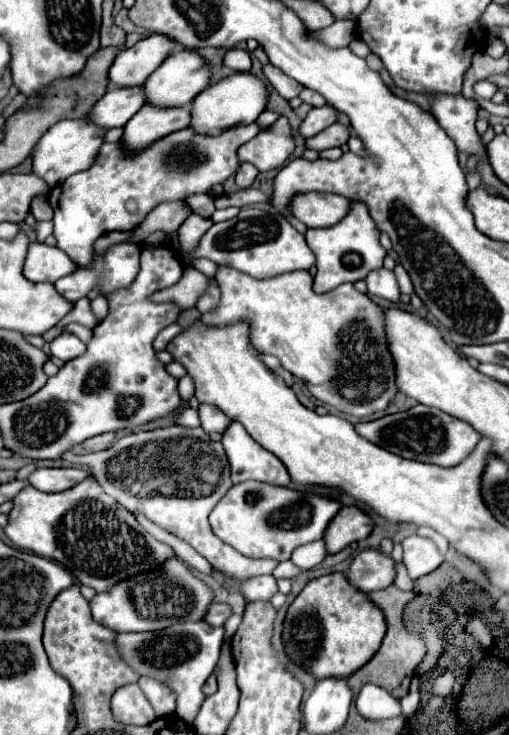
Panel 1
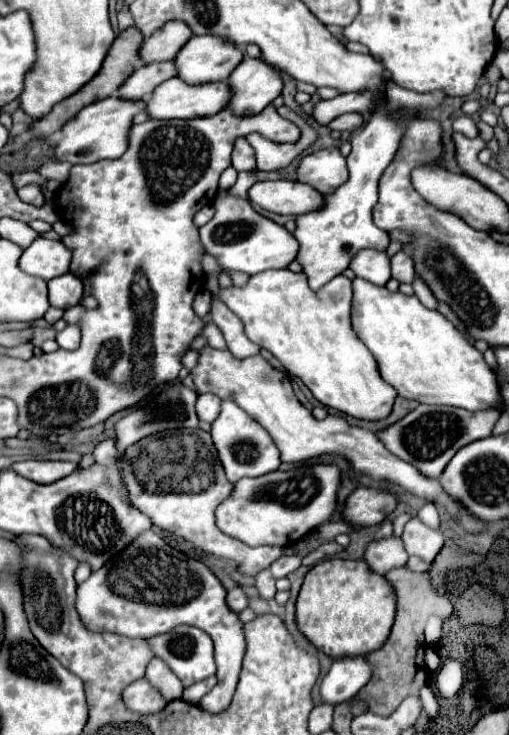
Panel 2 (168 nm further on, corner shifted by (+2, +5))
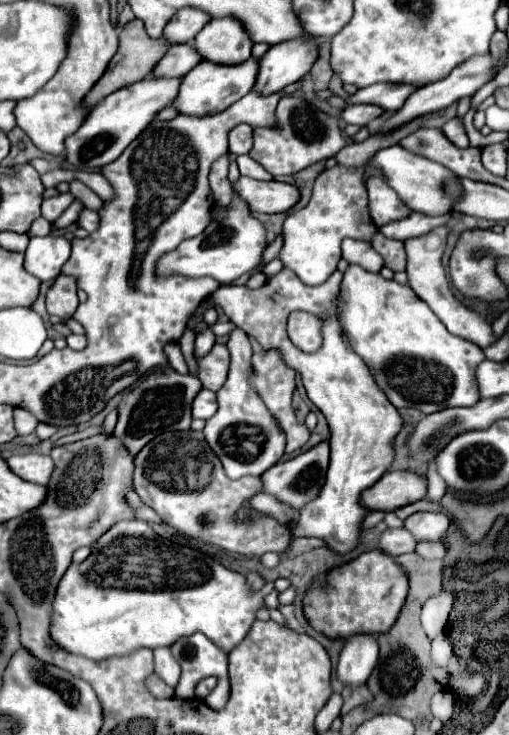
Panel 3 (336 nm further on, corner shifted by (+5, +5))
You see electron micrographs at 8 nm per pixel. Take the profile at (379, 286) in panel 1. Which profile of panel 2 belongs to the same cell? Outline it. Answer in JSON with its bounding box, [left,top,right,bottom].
[349,250,391,286]

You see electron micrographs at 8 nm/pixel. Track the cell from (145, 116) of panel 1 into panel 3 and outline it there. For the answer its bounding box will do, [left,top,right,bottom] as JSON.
[174,56,258,114]

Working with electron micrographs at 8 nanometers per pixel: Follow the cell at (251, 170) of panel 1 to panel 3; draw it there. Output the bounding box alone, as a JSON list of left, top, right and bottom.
[228,124,252,154]

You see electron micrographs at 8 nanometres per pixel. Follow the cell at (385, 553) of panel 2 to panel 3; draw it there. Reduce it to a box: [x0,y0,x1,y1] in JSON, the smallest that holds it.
[378,528,416,556]

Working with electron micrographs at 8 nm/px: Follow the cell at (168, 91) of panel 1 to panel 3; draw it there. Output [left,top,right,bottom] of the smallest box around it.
[194,18,254,64]

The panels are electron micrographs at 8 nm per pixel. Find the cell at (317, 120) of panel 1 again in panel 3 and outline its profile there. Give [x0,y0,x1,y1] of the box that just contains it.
[348,82,416,110]

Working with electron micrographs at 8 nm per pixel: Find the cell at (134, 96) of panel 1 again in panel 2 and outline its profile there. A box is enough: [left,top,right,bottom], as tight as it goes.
[117,62,175,100]

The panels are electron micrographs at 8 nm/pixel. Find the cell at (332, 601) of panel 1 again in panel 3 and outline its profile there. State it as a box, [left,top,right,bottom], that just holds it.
[304,550,408,638]

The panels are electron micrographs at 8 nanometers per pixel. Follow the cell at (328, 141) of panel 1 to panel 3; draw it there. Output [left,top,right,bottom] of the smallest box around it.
[342,104,384,126]

